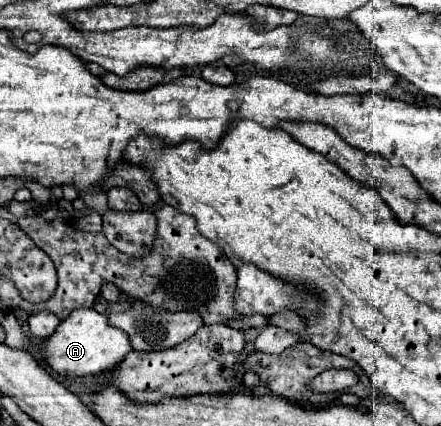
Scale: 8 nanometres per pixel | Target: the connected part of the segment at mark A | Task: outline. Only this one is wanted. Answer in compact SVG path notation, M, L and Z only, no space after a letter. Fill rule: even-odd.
M76 309L66 319L60 321L54 335L50 335L44 343L44 355L48 365L60 373L70 377L82 375L98 375L114 369L122 359L132 351L130 337L124 335L122 329L110 327L106 315L100 315L94 309Z

